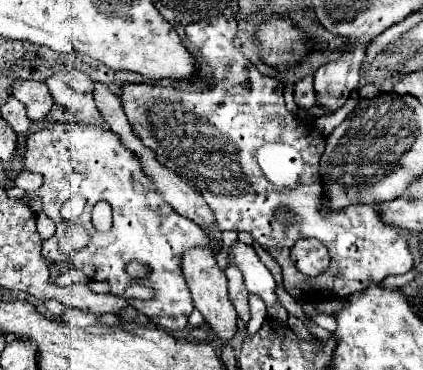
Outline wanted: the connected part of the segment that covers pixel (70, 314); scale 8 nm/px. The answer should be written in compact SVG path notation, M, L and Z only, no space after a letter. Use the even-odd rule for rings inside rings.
M65 309L61 319L67 325L73 325L73 327L89 327L89 325L95 325L97 323L97 315L93 313L85 313L85 311L77 311L77 309Z

